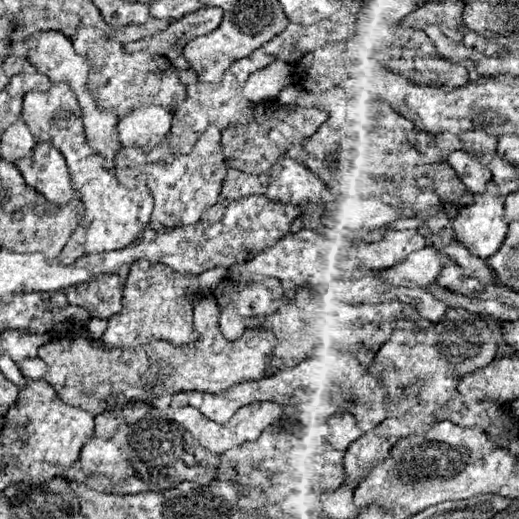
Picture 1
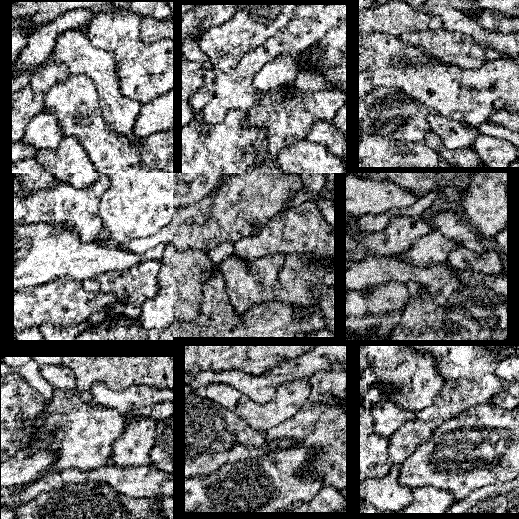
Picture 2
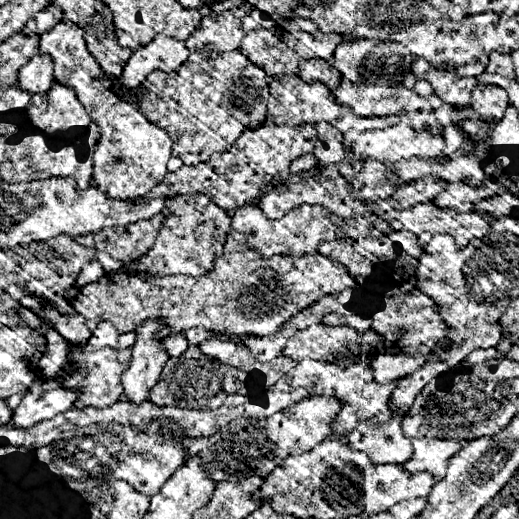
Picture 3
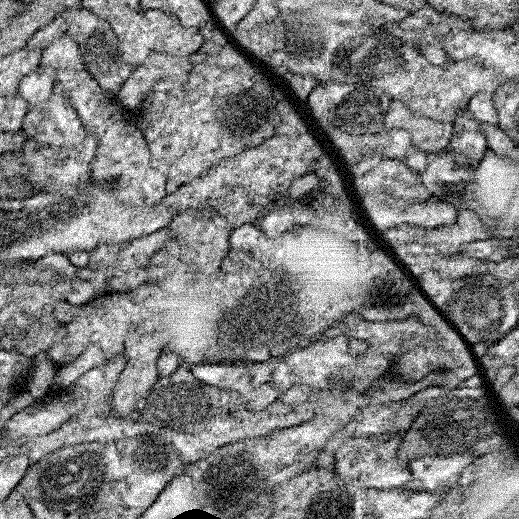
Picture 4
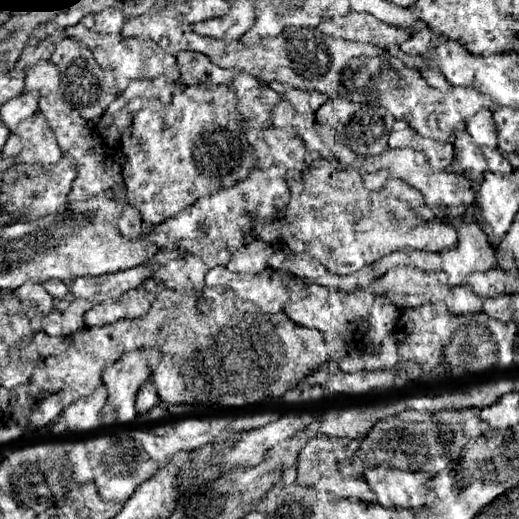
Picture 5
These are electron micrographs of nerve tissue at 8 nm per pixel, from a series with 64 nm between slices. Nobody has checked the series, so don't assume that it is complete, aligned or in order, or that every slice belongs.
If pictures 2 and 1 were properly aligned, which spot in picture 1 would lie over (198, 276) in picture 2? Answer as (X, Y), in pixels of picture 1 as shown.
(190, 297)

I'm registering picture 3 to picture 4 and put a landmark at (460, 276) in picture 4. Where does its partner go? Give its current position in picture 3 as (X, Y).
(483, 231)

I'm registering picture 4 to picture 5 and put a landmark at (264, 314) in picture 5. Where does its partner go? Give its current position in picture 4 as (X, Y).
(291, 273)

